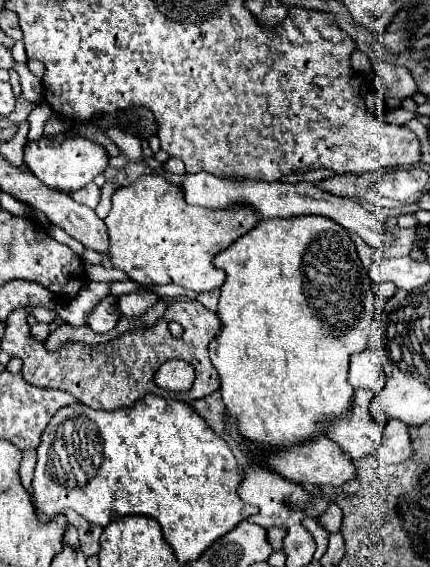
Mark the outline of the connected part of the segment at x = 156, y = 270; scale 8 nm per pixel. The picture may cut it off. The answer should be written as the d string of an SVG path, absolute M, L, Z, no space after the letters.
M141 175L135 183L121 187L111 197L111 211L105 219L111 239L111 263L115 269L125 271L139 285L165 285L175 283L195 293L211 291L221 287L225 281L225 271L213 265L217 253L233 245L241 235L251 231L259 223L259 215L251 205L235 205L227 209L207 209L189 205L183 199L181 187L167 181L163 175Z

